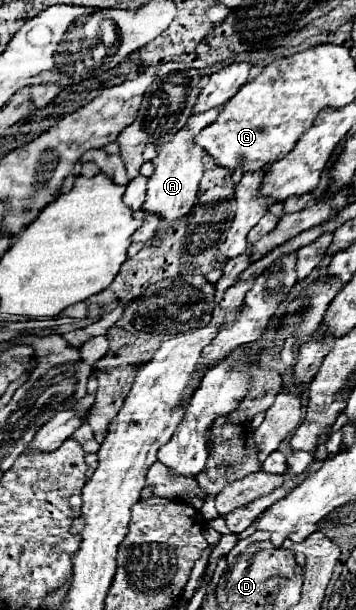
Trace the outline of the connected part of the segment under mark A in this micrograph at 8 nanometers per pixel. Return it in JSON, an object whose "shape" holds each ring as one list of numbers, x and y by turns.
{"shape":[[219,108,217,110,205,110,205,114,191,114,187,124,165,144,157,144,157,158,153,160,155,164,155,172,147,182,147,196,145,196,145,204,143,210,147,212,155,212,159,214,165,222,161,224,159,230,169,228,169,224,181,216,185,216,191,208,193,202,197,200,197,192,199,192,199,182,203,176,203,168,205,168,205,150,201,150,201,146,195,144,195,134,211,124,217,116,219,116]]}

